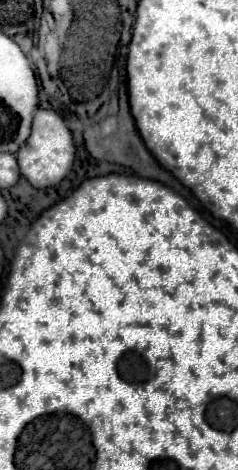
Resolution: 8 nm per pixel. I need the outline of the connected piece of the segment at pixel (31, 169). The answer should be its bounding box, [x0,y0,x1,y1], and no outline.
[16,108,76,188]

